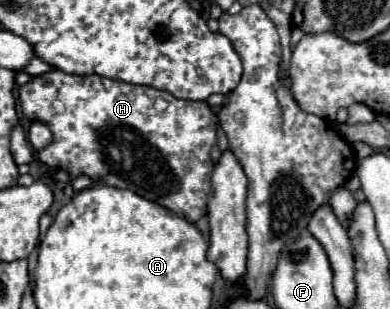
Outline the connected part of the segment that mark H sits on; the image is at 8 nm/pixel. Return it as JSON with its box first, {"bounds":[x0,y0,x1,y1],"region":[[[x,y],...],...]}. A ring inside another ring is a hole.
{"bounds":[19,70,217,224],"region":[[[51,70],[23,84],[19,88],[19,102],[25,118],[43,122],[53,132],[53,142],[39,152],[39,160],[43,164],[65,170],[73,178],[87,176],[93,182],[133,190],[135,194],[165,206],[173,214],[183,216],[191,224],[207,214],[207,194],[211,190],[213,170],[211,146],[217,140],[217,118],[207,102],[179,100],[169,92],[151,86],[137,86],[103,78],[99,74],[73,76],[61,70]],[[157,98],[167,102],[165,110],[155,108]]]}

